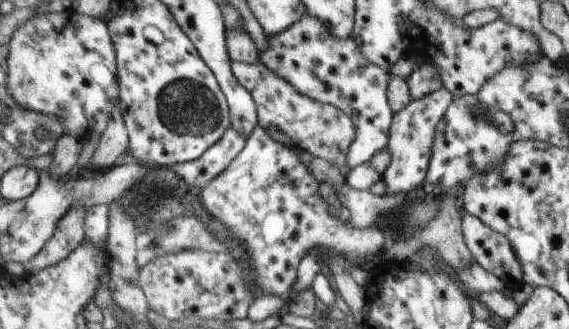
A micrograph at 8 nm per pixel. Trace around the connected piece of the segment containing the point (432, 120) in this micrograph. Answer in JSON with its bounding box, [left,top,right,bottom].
[383,87,454,194]

